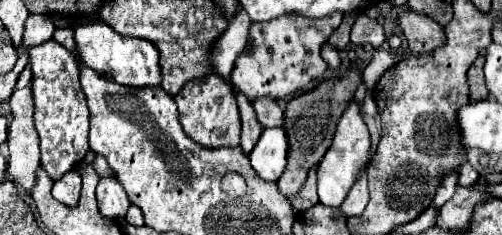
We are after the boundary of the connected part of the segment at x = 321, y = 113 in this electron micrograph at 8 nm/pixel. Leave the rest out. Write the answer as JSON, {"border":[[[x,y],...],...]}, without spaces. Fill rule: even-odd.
{"border":[[[351,68],[345,76],[325,80],[315,90],[289,100],[287,110],[285,110],[285,124],[283,124],[287,130],[287,138],[289,138],[289,158],[287,158],[289,164],[285,172],[281,174],[281,180],[277,180],[279,192],[283,196],[297,196],[301,192],[307,180],[309,168],[313,164],[319,164],[323,154],[327,152],[335,126],[339,122],[339,116],[343,108],[347,106],[347,102],[353,98],[359,84],[361,84],[361,74],[357,72],[357,68]]]}

